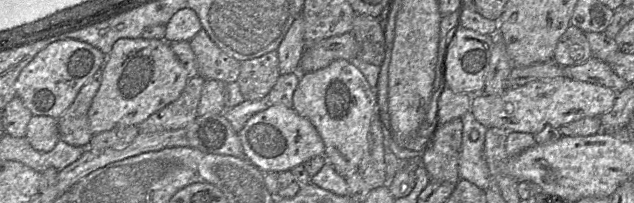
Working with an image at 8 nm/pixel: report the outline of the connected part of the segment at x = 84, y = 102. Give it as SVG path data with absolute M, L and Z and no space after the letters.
M102 69L80 89L70 107L57 119L59 139L69 145L88 148L93 133L89 127L88 110L102 79Z

